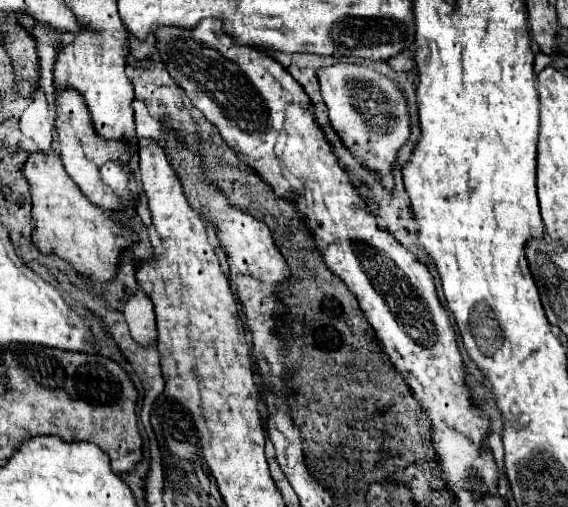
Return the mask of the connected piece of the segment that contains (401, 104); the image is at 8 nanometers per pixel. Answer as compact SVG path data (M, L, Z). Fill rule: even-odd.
M335 63L317 71L321 97L329 111L329 121L351 155L381 179L383 189L393 191L393 165L399 149L409 141L407 97L395 81L367 65Z

